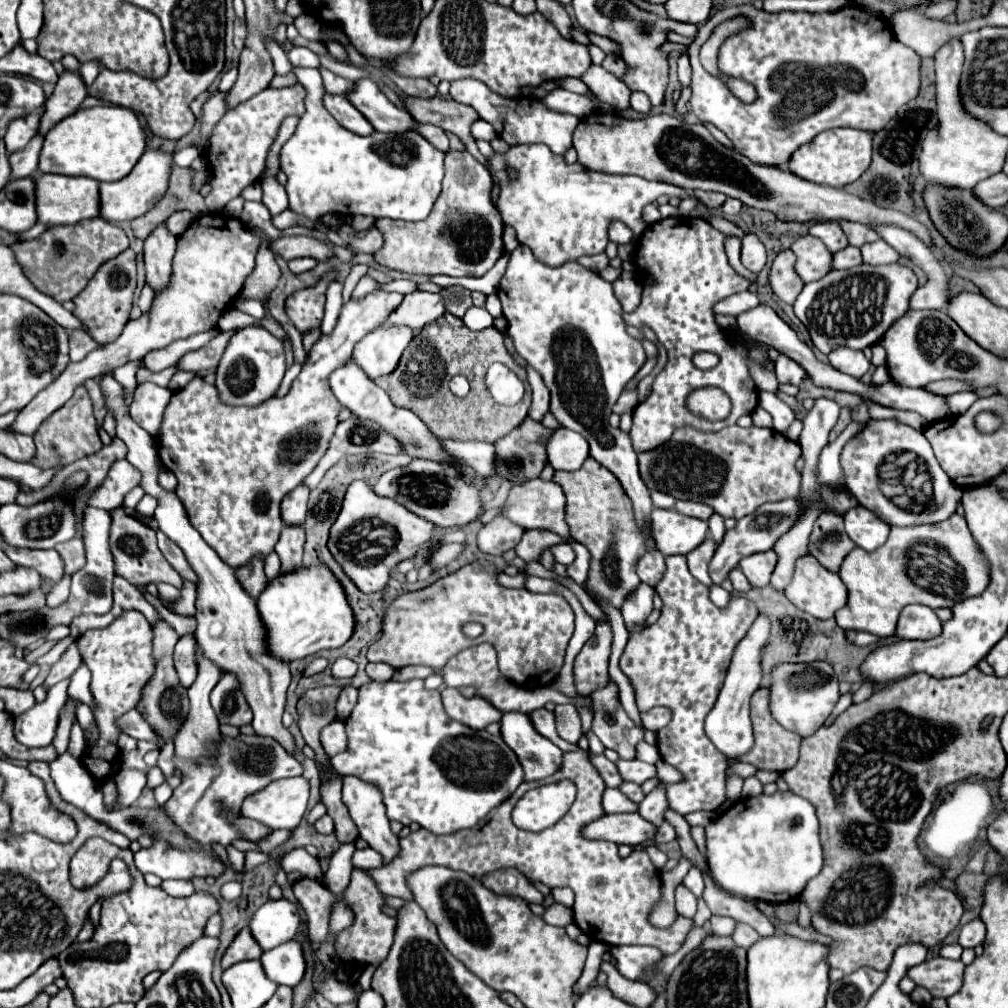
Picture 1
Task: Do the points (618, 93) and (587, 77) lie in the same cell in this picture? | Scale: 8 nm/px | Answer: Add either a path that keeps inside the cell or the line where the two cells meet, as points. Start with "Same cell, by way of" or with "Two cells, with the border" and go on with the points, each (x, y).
Same cell, by way of (603, 81)

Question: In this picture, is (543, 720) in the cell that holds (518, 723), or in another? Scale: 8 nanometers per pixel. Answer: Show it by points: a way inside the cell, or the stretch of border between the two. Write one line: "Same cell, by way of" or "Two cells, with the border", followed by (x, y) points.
Two cells, with the border (528, 713), (530, 722), (534, 725), (536, 732), (556, 744), (565, 753)

